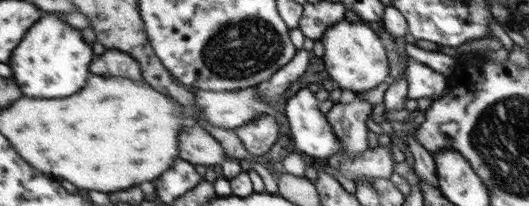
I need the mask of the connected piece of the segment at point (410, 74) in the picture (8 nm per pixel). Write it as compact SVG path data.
M409 57L406 60L405 75L409 99L429 97L436 100L440 98L439 95L443 89L448 86L447 77Z

